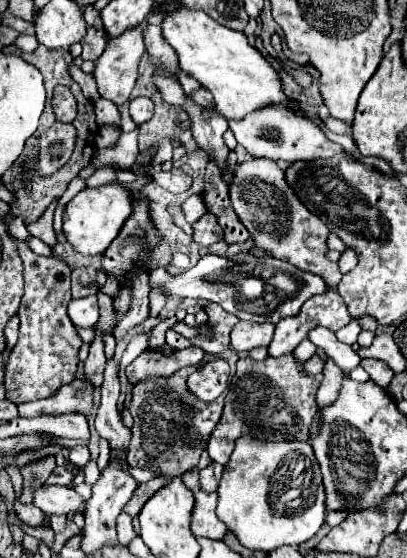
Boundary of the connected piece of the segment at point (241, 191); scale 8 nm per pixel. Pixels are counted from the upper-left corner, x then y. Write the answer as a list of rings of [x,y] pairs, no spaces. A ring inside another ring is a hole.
[[[258,158],[240,162],[234,170],[232,182],[228,182],[228,190],[232,208],[244,228],[250,232],[254,248],[264,250],[276,260],[290,262],[304,272],[318,274],[328,288],[338,286],[342,272],[337,263],[326,258],[328,226],[316,218],[316,214],[308,212],[306,206],[296,198],[296,192],[288,186],[288,182],[284,182],[284,170],[280,170],[274,160]]]

